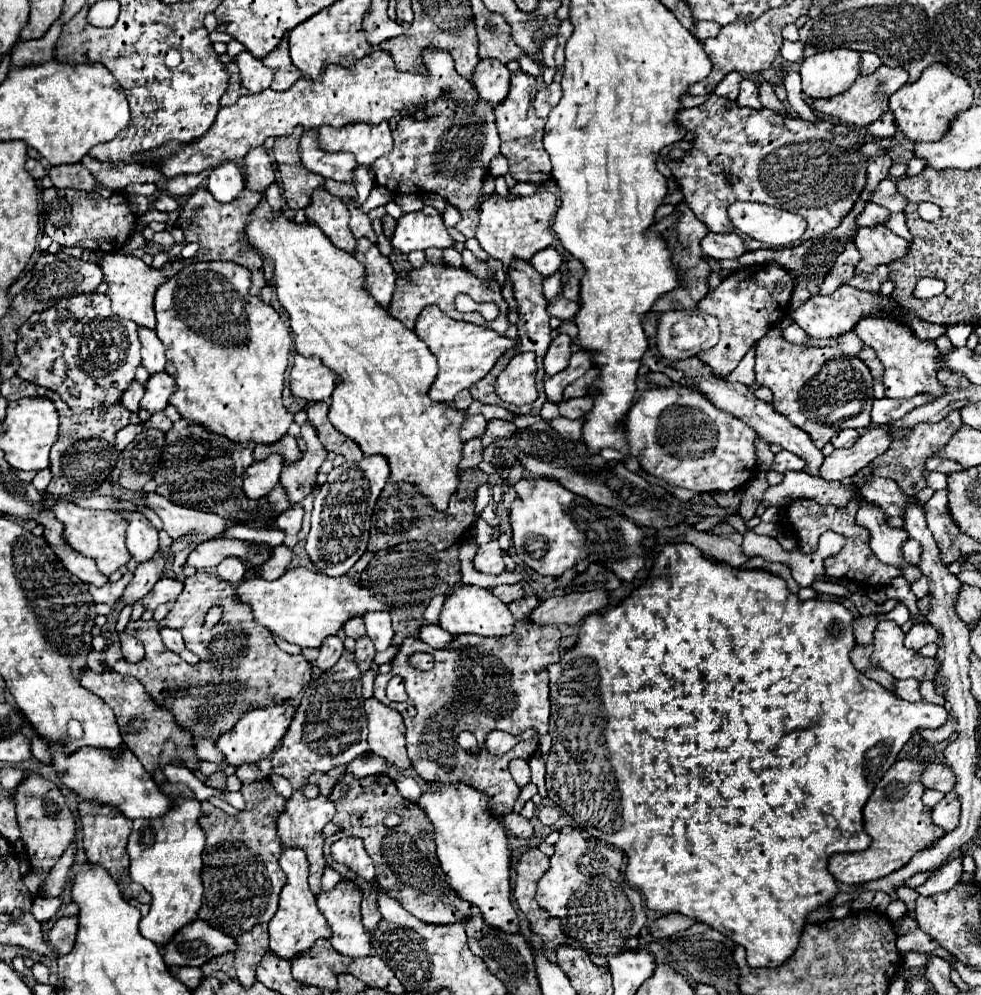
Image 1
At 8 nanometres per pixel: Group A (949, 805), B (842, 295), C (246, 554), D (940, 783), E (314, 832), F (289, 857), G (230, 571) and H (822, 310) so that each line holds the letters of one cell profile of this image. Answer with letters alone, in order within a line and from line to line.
A
B H
C
D
E
F
G

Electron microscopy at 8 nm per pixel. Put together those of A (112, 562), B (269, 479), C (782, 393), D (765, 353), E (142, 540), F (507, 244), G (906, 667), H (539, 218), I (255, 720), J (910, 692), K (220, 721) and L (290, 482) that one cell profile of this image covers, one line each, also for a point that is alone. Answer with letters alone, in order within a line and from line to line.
A
B
C D
E
F H
G
I
J
K
L

